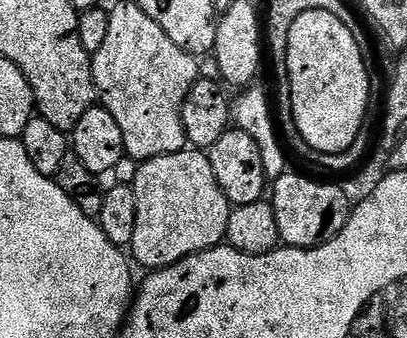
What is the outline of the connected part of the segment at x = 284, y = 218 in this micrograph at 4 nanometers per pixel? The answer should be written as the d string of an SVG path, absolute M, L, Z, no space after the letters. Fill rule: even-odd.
M287 171L270 185L270 204L278 219L278 235L290 249L313 249L334 239L346 227L350 212L348 197L336 185Z

